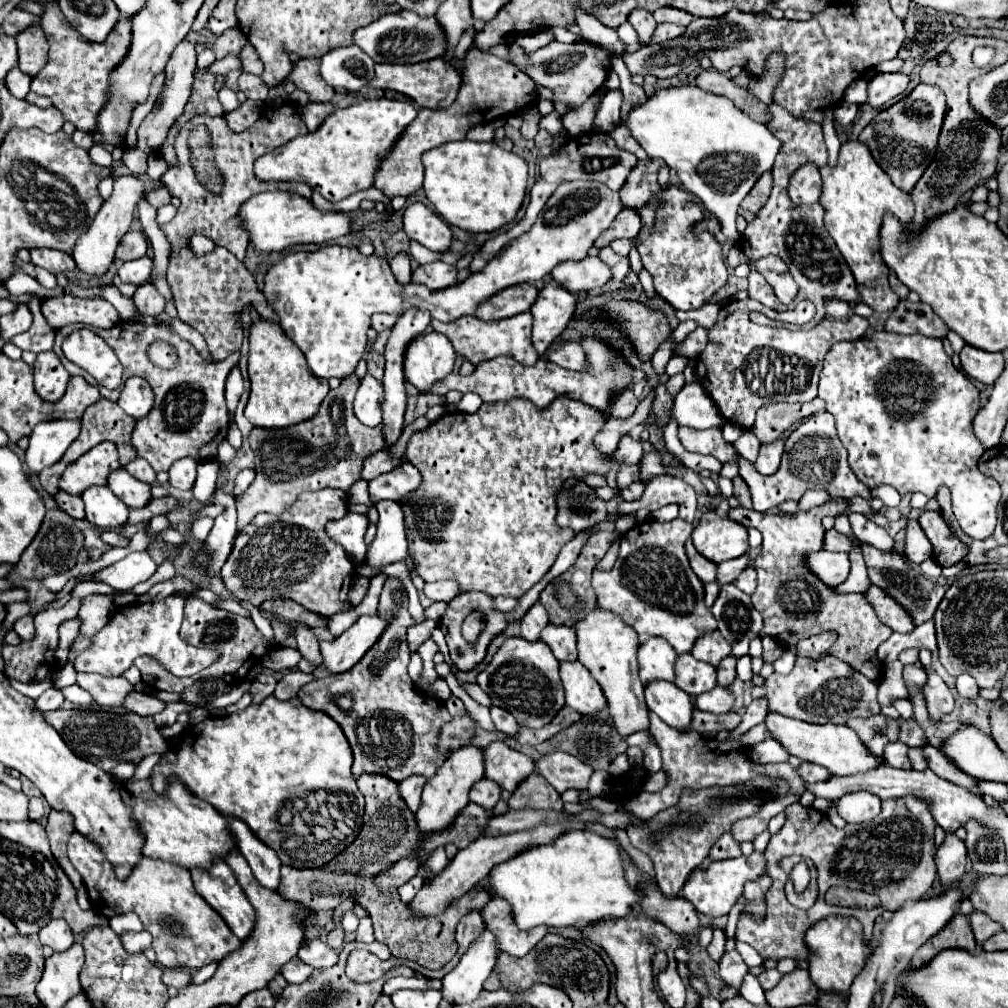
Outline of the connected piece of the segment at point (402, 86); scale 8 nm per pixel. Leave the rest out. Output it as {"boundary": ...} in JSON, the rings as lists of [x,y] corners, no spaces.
{"boundary":[[[431,59],[427,63],[415,63],[415,65],[379,63],[379,65],[375,65],[375,77],[373,77],[373,81],[369,81],[369,87],[397,91],[397,93],[413,99],[419,107],[445,109],[455,101],[455,97],[459,93],[461,73],[449,61],[443,61],[443,59]]]}

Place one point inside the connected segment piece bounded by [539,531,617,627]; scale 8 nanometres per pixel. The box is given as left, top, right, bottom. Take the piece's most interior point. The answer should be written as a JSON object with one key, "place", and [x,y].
{"place":[570,598]}

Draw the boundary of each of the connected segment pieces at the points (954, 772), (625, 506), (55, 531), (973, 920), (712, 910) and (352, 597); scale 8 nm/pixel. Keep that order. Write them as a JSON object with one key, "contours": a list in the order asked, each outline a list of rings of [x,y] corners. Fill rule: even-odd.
{"contours":[[[[925,743],[925,745],[921,745],[921,749],[923,749],[923,757],[925,757],[925,761],[927,761],[927,767],[929,767],[935,775],[939,775],[939,777],[943,777],[943,779],[947,779],[947,781],[953,781],[955,785],[965,787],[965,789],[969,789],[969,791],[971,791],[973,787],[977,787],[977,783],[973,781],[973,777],[961,773],[957,767],[951,767],[951,765],[945,761],[945,757],[941,757],[941,753],[937,753],[937,749],[935,749],[933,745]]],[[[661,477],[661,481],[651,481],[645,487],[641,499],[637,499],[633,503],[623,501],[617,507],[617,513],[613,519],[637,513],[639,509],[646,507],[649,507],[653,512],[662,506],[669,505],[669,503],[677,503],[681,517],[685,521],[693,521],[695,509],[697,509],[697,495],[695,495],[693,487],[687,485],[679,477]]],[[[53,509],[53,511],[47,511],[45,519],[43,519],[43,525],[39,529],[39,533],[35,535],[35,539],[31,541],[31,545],[25,549],[25,553],[21,555],[21,561],[9,571],[7,579],[11,581],[11,587],[19,587],[19,589],[25,589],[27,591],[27,603],[31,605],[29,609],[29,615],[37,615],[41,611],[47,609],[49,603],[57,601],[57,595],[51,593],[43,583],[41,579],[51,575],[51,573],[63,573],[63,571],[69,571],[71,567],[77,565],[77,553],[83,549],[83,533],[75,527],[73,519],[65,513],[65,511],[59,511],[59,509]]],[[[975,911],[971,917],[969,917],[969,923],[971,923],[971,929],[973,929],[973,935],[975,935],[975,943],[977,947],[983,945],[983,941],[987,941],[989,937],[993,937],[995,933],[1001,931],[1001,925],[993,923],[993,919],[989,919],[987,915]]],[[[753,851],[749,857],[737,857],[737,859],[725,859],[725,861],[713,861],[705,871],[693,871],[683,887],[683,897],[695,905],[695,909],[707,917],[721,917],[729,915],[731,907],[739,901],[743,893],[743,885],[749,881],[757,881],[767,873],[765,869],[765,855]]],[[[357,577],[355,583],[353,583],[353,587],[351,587],[351,591],[349,591],[349,601],[353,605],[359,605],[363,601],[367,589],[369,589],[369,581],[365,577]]]]}

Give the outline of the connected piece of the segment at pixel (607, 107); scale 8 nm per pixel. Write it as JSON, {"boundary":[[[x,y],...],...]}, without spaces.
{"boundary":[[[611,89],[605,93],[603,101],[601,101],[601,107],[593,119],[593,129],[595,131],[601,131],[601,133],[611,133],[619,123],[619,107],[621,107],[621,101],[623,101],[623,93],[621,89]]]}

